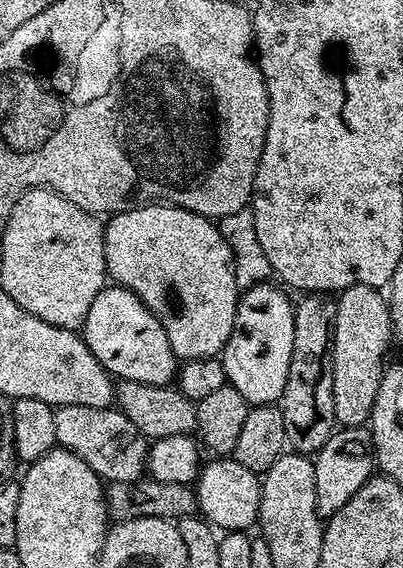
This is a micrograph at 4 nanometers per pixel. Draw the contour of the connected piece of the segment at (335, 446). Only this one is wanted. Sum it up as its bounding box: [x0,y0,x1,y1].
[313,427,375,517]

